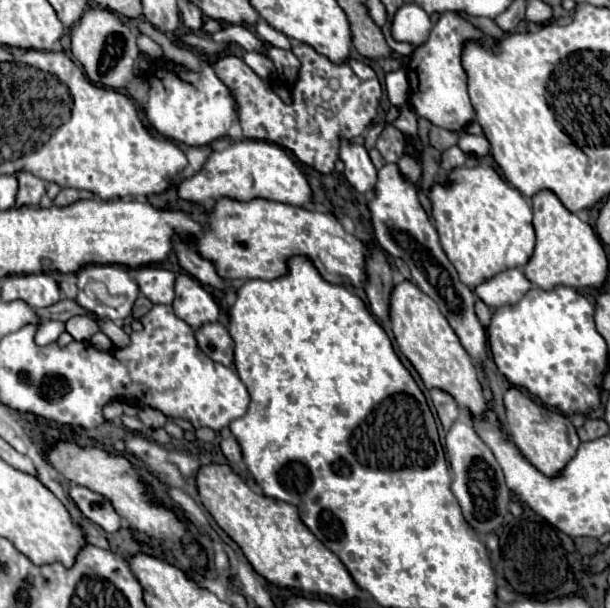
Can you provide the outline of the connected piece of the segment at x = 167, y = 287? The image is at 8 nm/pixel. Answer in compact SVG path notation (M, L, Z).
M143 266L135 270L135 282L143 296L147 296L153 304L171 304L175 298L173 284L175 274L157 266Z

